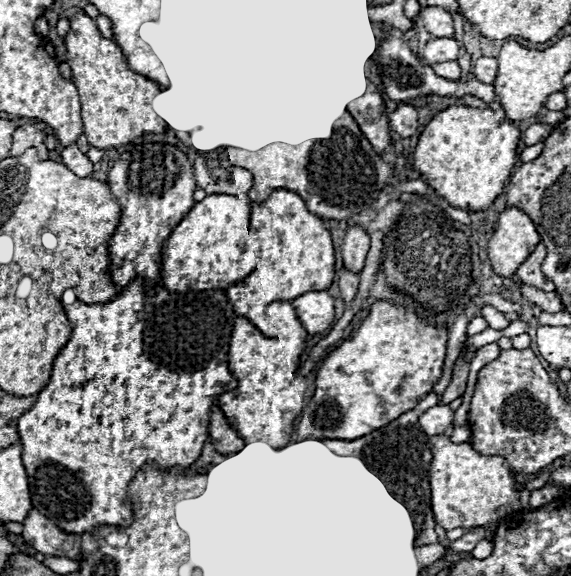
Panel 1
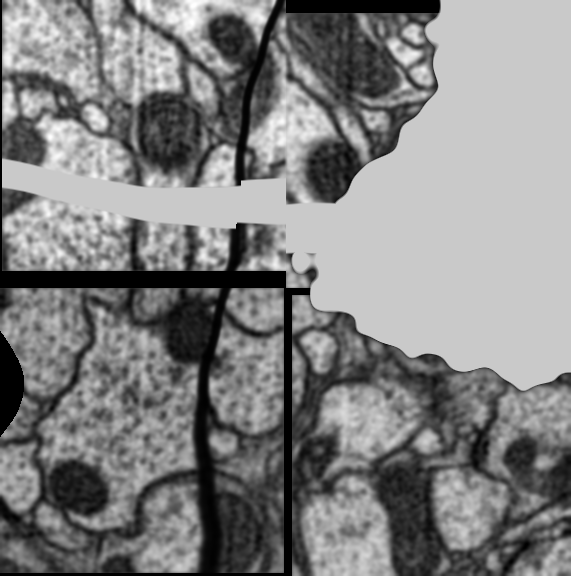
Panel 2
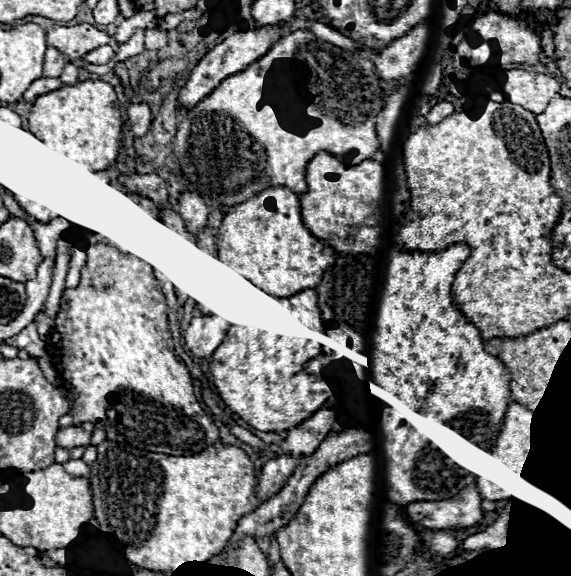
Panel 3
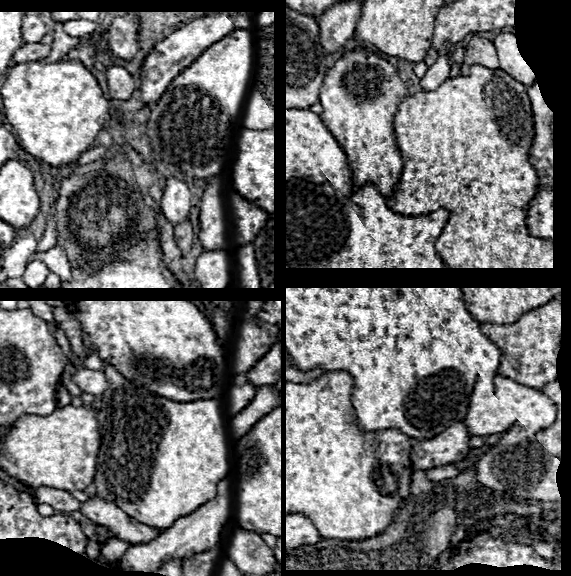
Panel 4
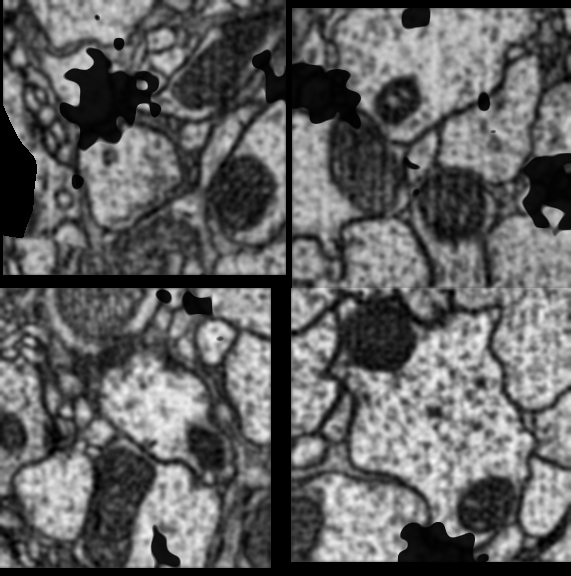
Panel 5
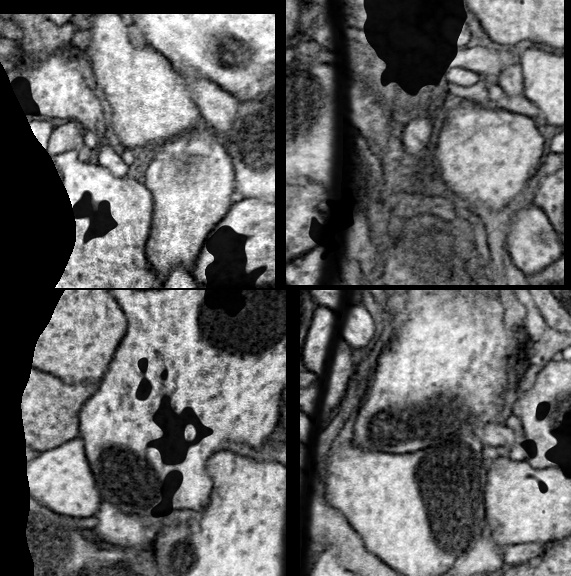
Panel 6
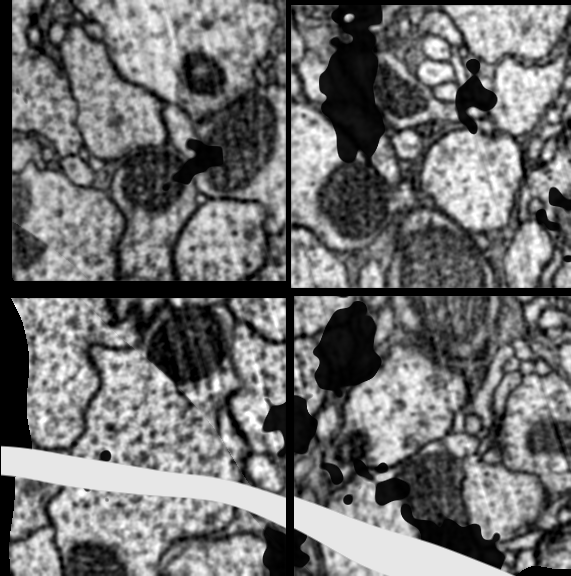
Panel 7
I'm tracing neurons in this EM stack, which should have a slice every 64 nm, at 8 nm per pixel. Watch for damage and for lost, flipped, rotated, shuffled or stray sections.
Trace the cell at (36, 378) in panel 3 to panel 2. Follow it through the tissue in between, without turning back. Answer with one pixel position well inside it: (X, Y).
(550, 440)

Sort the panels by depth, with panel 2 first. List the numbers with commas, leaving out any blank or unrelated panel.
2, 5, 7, 1, 4, 6, 3

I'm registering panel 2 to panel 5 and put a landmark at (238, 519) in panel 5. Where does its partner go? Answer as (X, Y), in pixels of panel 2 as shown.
(268, 513)

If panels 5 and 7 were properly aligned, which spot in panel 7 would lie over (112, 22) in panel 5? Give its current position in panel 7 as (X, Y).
(488, 35)

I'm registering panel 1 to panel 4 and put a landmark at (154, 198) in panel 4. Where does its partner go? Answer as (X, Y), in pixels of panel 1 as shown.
(375, 237)

